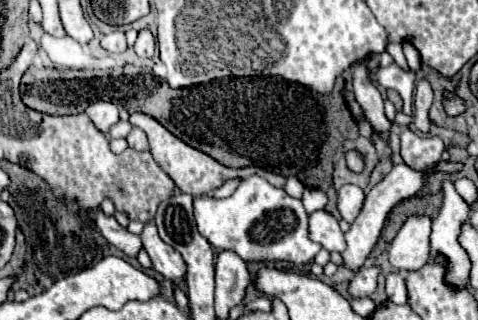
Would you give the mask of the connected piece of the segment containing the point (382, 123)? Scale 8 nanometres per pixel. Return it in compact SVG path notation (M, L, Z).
M352 63L352 67L348 71L352 75L352 85L354 85L356 101L366 111L366 121L372 123L374 131L384 133L382 137L388 141L388 131L390 131L392 123L384 115L384 105L382 105L380 91L376 89L374 81L370 79L366 65L364 63Z

